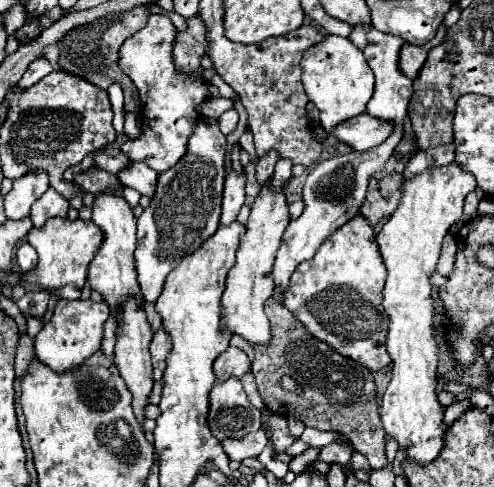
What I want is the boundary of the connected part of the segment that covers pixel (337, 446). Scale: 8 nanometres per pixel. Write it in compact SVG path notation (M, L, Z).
M330 443L324 447L324 453L320 453L320 461L326 461L326 463L340 463L342 467L348 465L352 457L352 447L350 445L342 445L342 443Z

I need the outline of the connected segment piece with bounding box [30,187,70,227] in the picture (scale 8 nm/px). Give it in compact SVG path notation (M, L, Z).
M48 189L34 205L32 205L32 223L34 227L42 227L50 217L66 217L68 213L68 199L64 199L56 189Z

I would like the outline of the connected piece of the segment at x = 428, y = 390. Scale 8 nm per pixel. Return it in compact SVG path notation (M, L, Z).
M456 161L444 165L444 167L428 167L420 173L416 173L412 179L404 179L400 185L402 199L394 215L384 223L380 233L376 235L376 241L380 245L380 253L384 259L384 265L388 269L388 279L384 285L384 309L390 315L390 333L388 333L388 353L392 357L392 381L382 397L382 425L384 431L390 433L400 445L406 447L406 455L416 459L420 465L426 465L434 461L444 445L444 407L436 399L436 365L438 365L438 347L434 341L434 299L432 299L432 285L430 285L430 273L436 269L438 257L440 257L440 247L442 239L452 227L462 217L462 207L464 199L470 191L476 189L476 177L468 171L464 171Z

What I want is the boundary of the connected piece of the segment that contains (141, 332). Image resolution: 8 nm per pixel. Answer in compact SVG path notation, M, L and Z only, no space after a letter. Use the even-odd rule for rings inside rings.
M130 299L124 303L124 313L122 313L122 321L120 321L120 333L116 335L116 353L114 353L114 365L118 367L120 375L126 381L126 387L132 393L132 409L134 415L140 423L140 427L144 425L144 409L150 403L150 393L154 387L154 379L152 379L152 359L148 353L150 341L154 337L154 331L146 319L146 311L144 305L138 299Z

